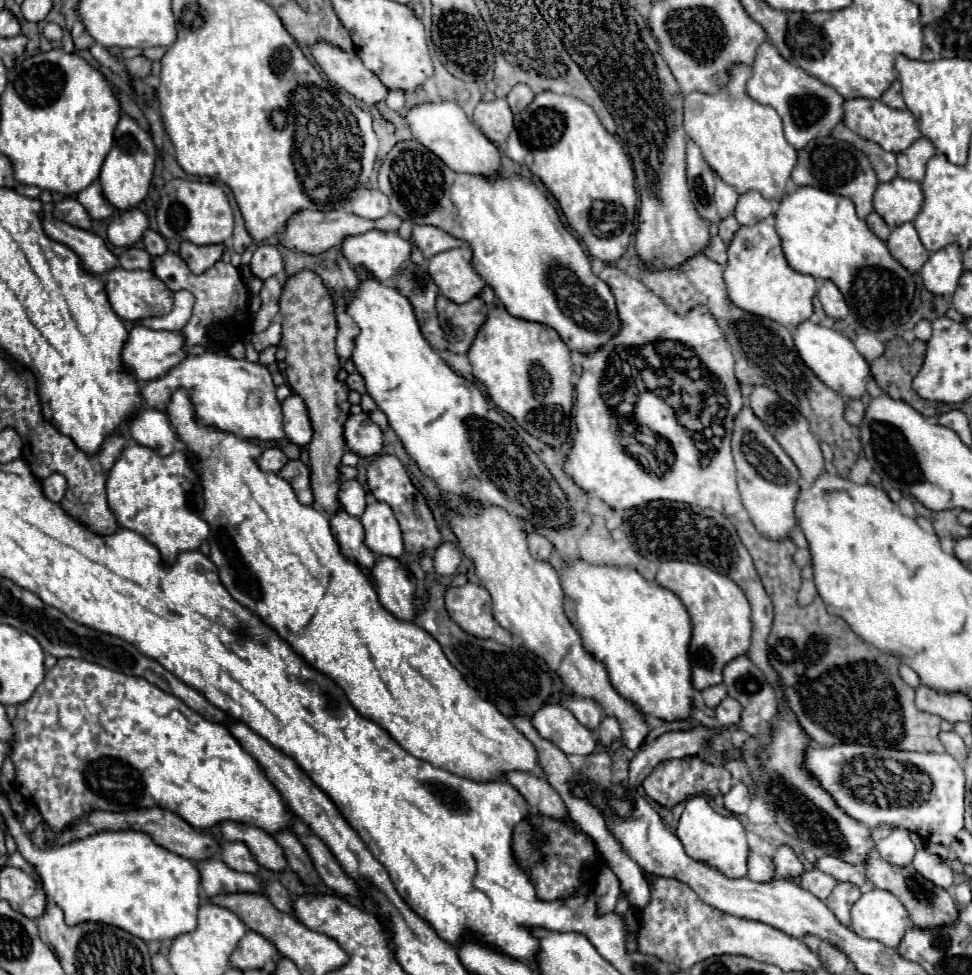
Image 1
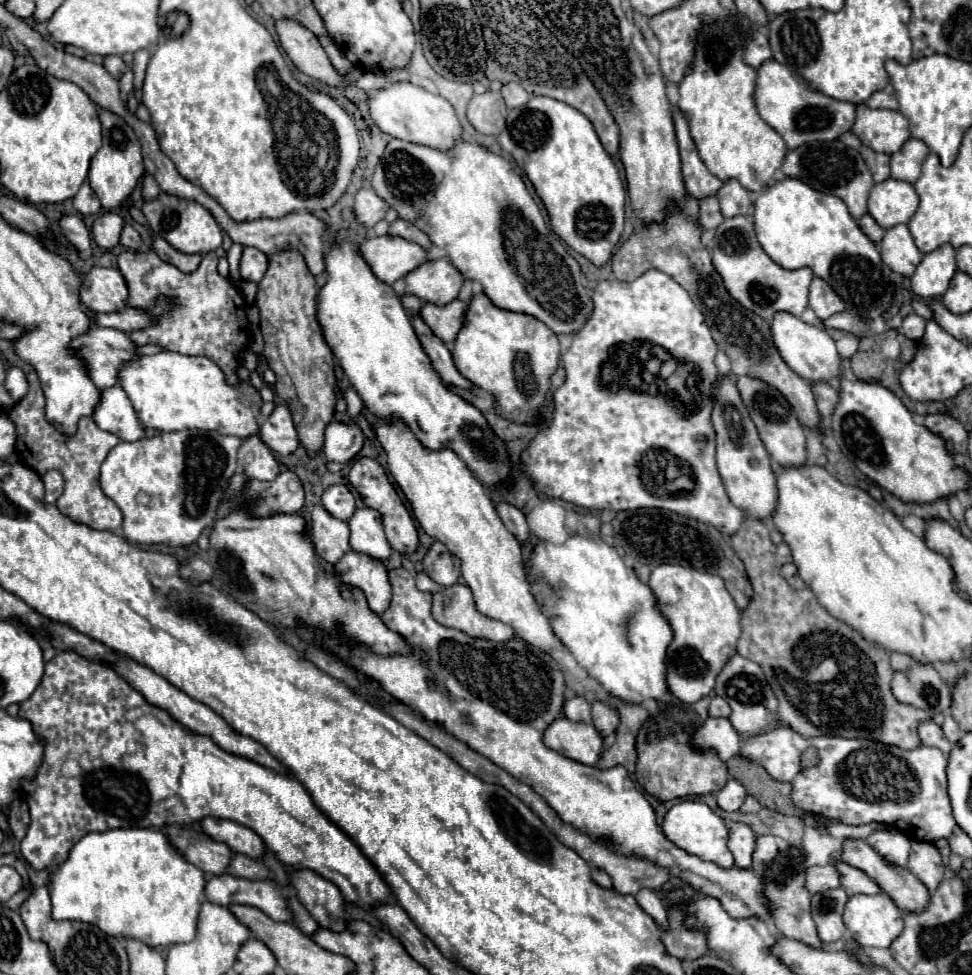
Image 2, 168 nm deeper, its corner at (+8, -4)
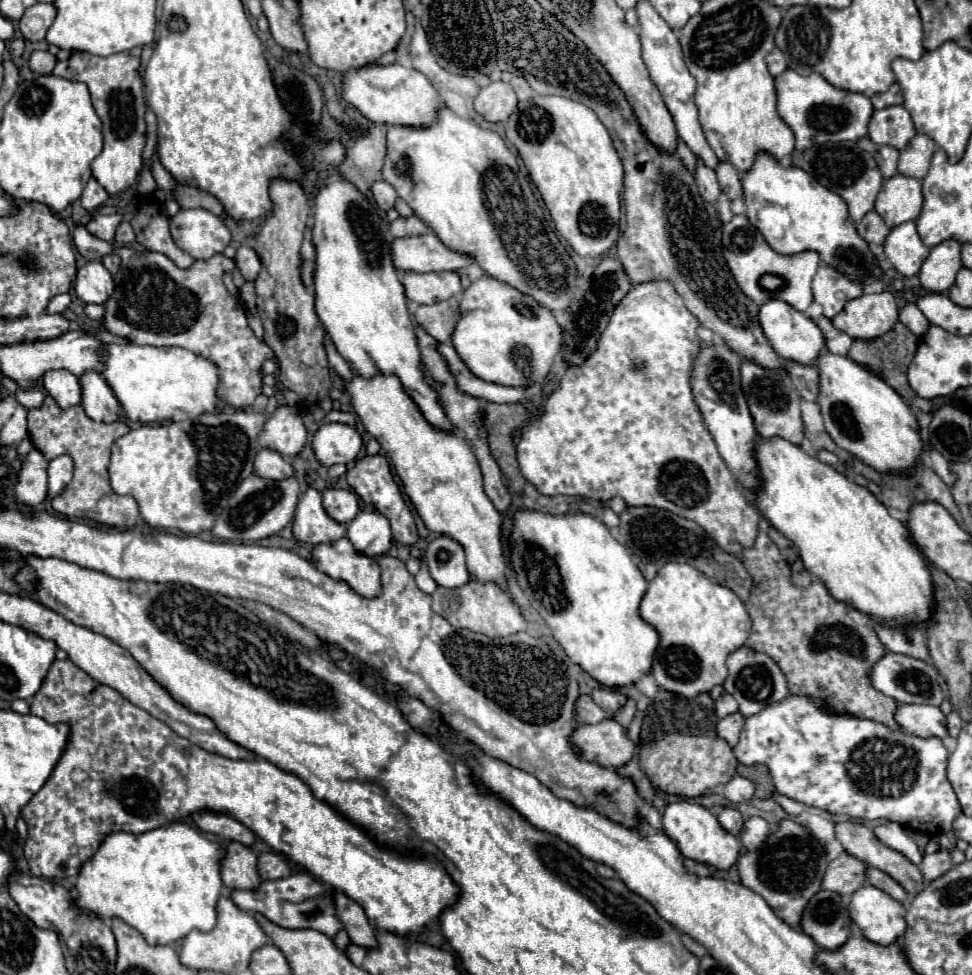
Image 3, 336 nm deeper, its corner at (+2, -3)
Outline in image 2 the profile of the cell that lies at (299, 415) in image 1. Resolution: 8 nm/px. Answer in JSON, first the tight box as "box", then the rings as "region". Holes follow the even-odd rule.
{"box":[258,404,298,456],"region":[[[278,404],[268,420],[258,430],[260,440],[280,456],[292,454],[298,448],[298,432],[292,424],[292,414],[286,404]]]}

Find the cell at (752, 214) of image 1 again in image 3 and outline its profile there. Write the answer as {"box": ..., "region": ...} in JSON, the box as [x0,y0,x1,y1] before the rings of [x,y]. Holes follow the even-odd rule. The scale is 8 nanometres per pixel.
{"box":[716,161,742,201],"region":[[[720,161],[718,169],[716,169],[716,175],[718,175],[718,183],[720,183],[722,193],[730,201],[742,199],[742,179],[740,179],[740,173],[728,161]]]}

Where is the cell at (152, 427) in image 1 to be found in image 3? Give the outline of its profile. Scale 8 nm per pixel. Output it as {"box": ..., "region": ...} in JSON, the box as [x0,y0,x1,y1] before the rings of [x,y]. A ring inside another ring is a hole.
{"box":[80,373,122,423],"region":[[[86,373],[80,377],[82,383],[82,407],[86,415],[98,423],[114,423],[122,417],[122,405],[108,381],[100,373]]]}

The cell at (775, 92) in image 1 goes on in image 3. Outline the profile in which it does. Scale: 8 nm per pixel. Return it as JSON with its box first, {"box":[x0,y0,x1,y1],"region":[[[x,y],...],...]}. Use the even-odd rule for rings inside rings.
{"box":[774,69,874,151],"region":[[[786,69],[782,77],[776,77],[774,85],[778,95],[778,115],[794,131],[798,151],[828,141],[858,141],[868,133],[866,127],[874,107],[866,95],[836,89],[820,73],[802,77],[792,69]]]}

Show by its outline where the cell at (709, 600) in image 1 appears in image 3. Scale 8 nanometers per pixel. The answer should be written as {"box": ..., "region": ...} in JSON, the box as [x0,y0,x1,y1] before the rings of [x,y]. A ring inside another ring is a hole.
{"box":[640,563,750,699],"region":[[[666,563],[658,569],[640,603],[640,615],[660,633],[652,677],[662,689],[690,699],[724,683],[728,655],[750,635],[750,617],[738,595],[686,563]]]}

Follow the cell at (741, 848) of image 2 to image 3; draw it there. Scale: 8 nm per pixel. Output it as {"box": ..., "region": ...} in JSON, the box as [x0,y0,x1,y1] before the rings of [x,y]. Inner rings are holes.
{"box":[718,807,746,837],"region":[[[726,807],[726,809],[722,809],[722,815],[718,817],[718,821],[728,833],[734,833],[738,837],[738,833],[742,833],[742,821],[746,821],[746,819],[742,817],[740,811]]]}

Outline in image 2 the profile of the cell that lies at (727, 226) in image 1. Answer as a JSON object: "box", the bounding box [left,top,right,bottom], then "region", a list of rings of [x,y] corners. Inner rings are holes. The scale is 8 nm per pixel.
{"box":[698,196,724,228],"region":[[[706,196],[698,204],[700,204],[698,220],[704,228],[716,228],[716,226],[720,226],[720,222],[724,222],[724,216],[720,214],[718,200],[714,196]]]}

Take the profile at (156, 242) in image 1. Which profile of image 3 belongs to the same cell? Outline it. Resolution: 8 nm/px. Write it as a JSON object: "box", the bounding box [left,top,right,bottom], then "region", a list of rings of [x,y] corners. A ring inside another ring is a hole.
{"box":[114,221,136,245],"region":[[[124,221],[124,223],[118,227],[114,241],[116,241],[116,243],[120,243],[120,245],[128,245],[128,243],[134,243],[134,241],[136,241],[134,229],[132,229],[132,225],[130,225],[128,221]]]}

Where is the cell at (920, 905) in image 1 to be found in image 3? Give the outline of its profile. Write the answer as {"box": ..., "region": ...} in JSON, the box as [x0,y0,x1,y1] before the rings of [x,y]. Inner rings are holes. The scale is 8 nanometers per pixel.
{"box":[836,821,924,895],"region":[[[838,821],[836,823],[836,837],[842,843],[844,851],[852,857],[858,857],[870,867],[876,867],[894,881],[898,881],[910,895],[916,895],[924,889],[922,873],[916,865],[912,865],[902,853],[886,847],[878,841],[878,837],[872,833],[872,829],[860,825],[860,823],[848,823]]]}

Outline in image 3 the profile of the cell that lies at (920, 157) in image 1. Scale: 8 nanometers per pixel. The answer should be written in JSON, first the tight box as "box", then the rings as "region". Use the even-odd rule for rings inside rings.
{"box":[898,133,936,179],"region":[[[918,133],[914,141],[910,141],[910,145],[906,145],[906,149],[900,151],[898,173],[914,179],[924,179],[930,169],[934,151],[936,151],[936,143],[928,135]]]}

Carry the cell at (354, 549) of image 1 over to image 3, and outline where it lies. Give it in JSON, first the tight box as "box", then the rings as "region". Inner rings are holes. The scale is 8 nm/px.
{"box":[294,489,346,545],"region":[[[316,489],[302,493],[296,515],[294,515],[294,535],[298,541],[312,545],[332,545],[346,537],[346,527],[334,521],[322,505],[322,497]]]}

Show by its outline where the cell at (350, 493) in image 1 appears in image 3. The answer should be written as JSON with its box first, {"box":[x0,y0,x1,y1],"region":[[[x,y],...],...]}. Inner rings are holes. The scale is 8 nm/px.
{"box":[322,489,358,525],"region":[[[326,489],[322,493],[326,513],[338,523],[346,525],[358,515],[358,497],[348,489]]]}

